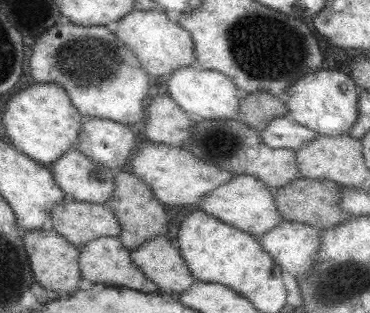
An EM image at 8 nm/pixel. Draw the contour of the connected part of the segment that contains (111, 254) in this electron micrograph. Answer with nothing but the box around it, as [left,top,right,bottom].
[78,237,160,293]

